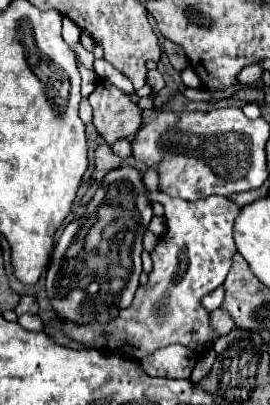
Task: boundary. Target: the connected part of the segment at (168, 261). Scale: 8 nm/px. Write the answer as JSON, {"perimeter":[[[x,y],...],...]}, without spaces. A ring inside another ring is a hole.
{"perimeter":[[[154,192],[154,200],[164,204],[166,236],[162,238],[162,244],[156,244],[150,254],[154,270],[148,276],[148,284],[138,288],[132,306],[120,310],[118,318],[104,326],[76,326],[72,322],[64,322],[62,326],[46,324],[46,330],[62,330],[66,336],[98,350],[118,348],[136,360],[168,344],[182,344],[192,350],[200,348],[198,352],[212,348],[214,334],[208,322],[208,312],[202,308],[200,298],[222,286],[232,268],[232,258],[236,254],[234,222],[242,208],[226,196],[208,196],[204,200],[188,202],[162,192]],[[100,330],[108,338],[100,338]]]}

